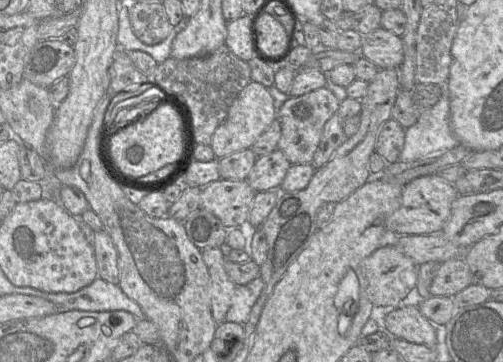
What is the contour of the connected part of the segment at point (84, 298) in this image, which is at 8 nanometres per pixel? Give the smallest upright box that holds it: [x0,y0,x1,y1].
[18,277,144,319]

